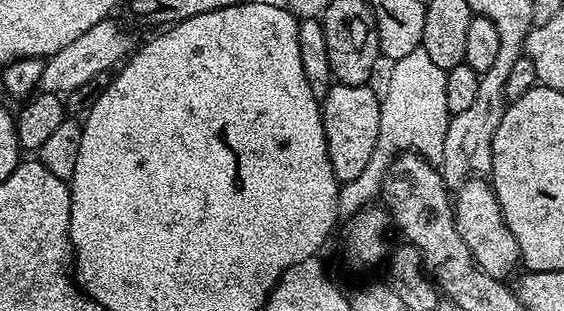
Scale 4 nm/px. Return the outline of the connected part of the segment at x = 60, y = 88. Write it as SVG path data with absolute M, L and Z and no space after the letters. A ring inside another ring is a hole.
M112 21L94 24L90 32L82 32L82 36L78 36L78 40L73 40L71 44L66 44L66 48L49 54L42 68L39 89L45 94L67 96L74 92L74 88L86 84L86 80L119 67L133 53L134 45L132 46L131 36L118 23Z

